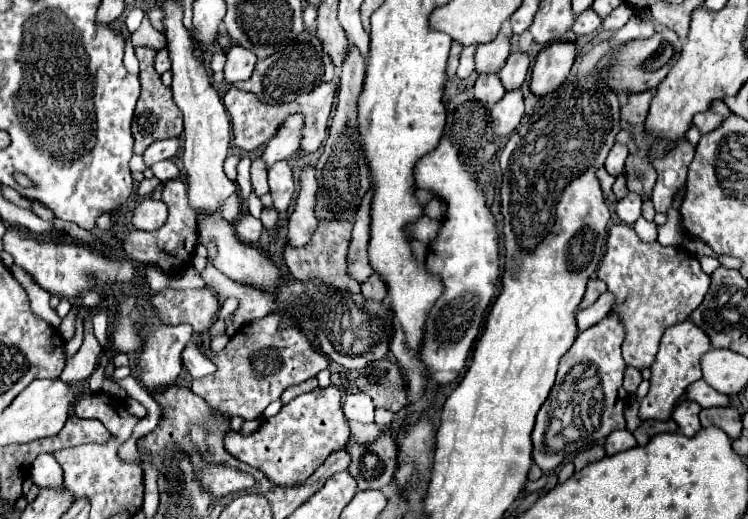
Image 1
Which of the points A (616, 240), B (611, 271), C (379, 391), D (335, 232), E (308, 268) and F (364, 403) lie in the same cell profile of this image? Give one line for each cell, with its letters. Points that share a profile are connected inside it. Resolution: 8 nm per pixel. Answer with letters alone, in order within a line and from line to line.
A B
C
D E
F

